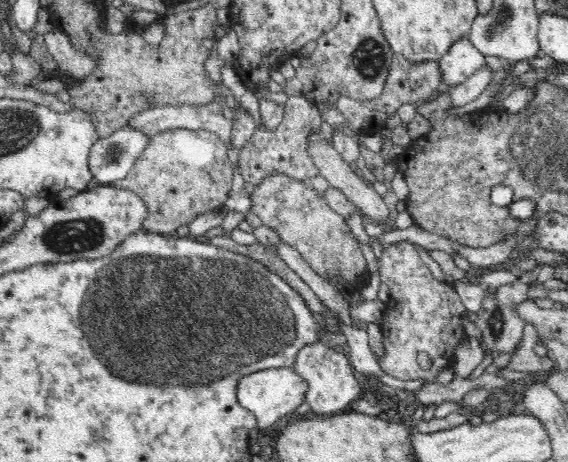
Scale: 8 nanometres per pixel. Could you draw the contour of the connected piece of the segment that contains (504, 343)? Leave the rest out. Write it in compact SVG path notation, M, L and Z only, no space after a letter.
M519 280L498 286L492 297L486 296L482 300L475 324L479 327L480 342L484 351L495 357L516 349L516 343L522 339L525 322L515 312L515 305L527 300L527 291L528 281Z

